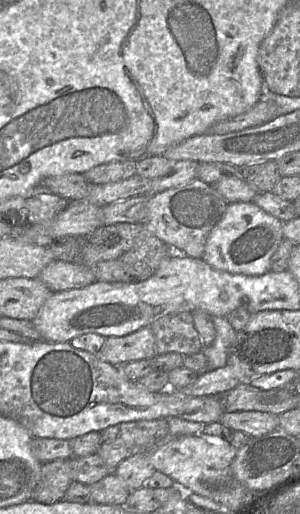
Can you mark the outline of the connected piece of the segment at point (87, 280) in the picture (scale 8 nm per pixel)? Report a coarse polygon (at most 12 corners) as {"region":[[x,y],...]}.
{"region":[[61,260],[38,279],[52,292],[84,288],[96,281],[84,264]]}

